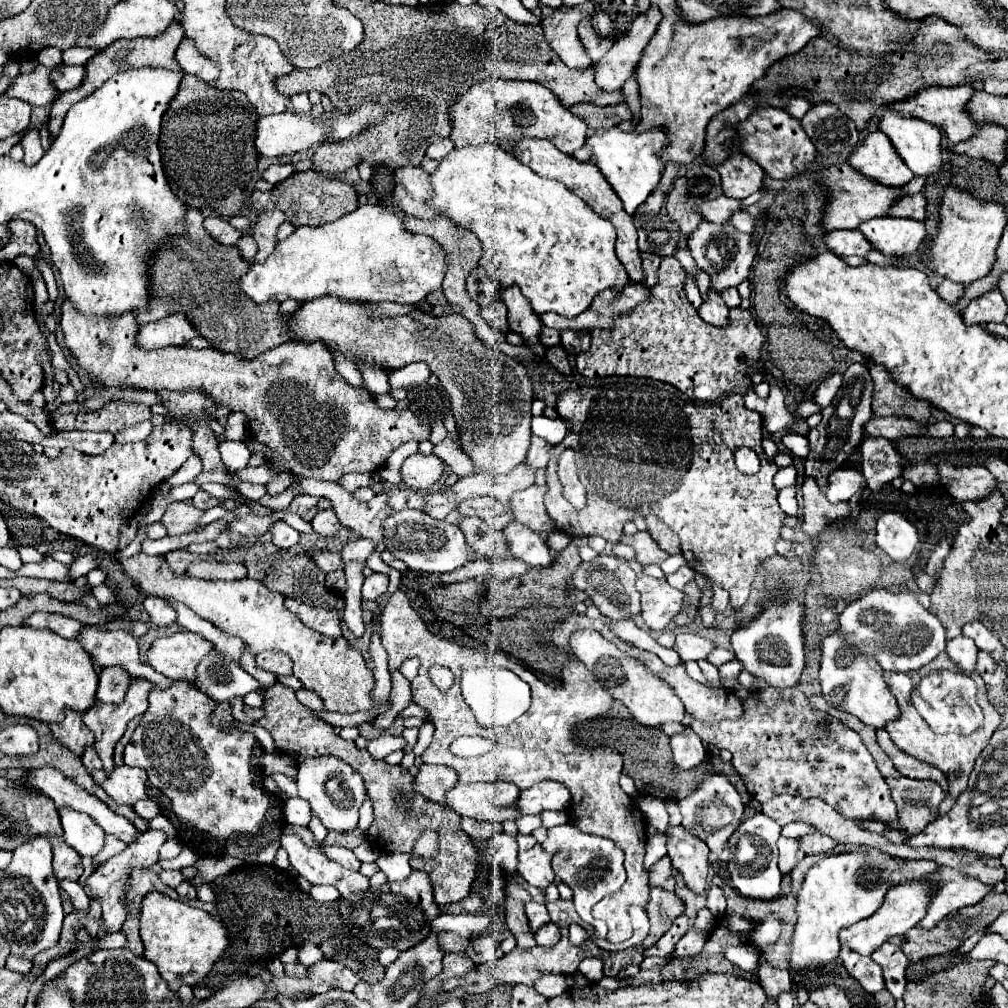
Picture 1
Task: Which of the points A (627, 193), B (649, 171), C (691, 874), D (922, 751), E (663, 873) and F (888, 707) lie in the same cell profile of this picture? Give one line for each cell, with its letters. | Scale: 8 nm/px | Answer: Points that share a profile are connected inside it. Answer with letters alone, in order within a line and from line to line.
A B
C
D
E
F

